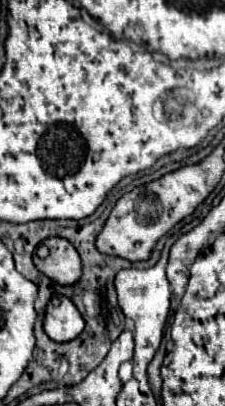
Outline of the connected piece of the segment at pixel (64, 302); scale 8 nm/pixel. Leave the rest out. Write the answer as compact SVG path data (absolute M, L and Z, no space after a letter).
M55 294L47 304L43 328L51 340L69 342L83 332L85 320L67 296Z

